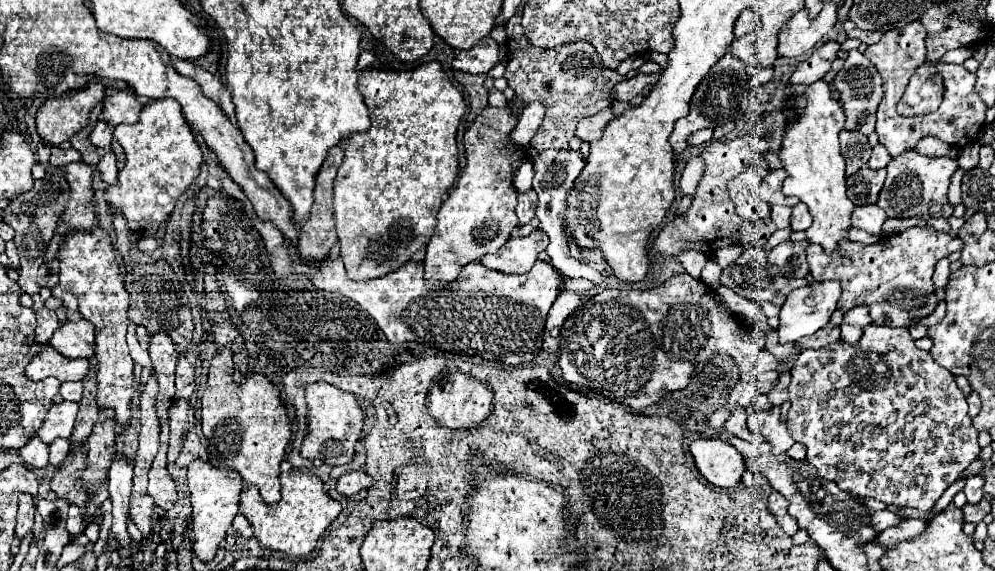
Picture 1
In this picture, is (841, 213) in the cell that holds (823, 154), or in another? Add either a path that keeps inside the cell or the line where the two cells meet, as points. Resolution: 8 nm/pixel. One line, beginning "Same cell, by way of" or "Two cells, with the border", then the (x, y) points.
Same cell, by way of (833, 184)

